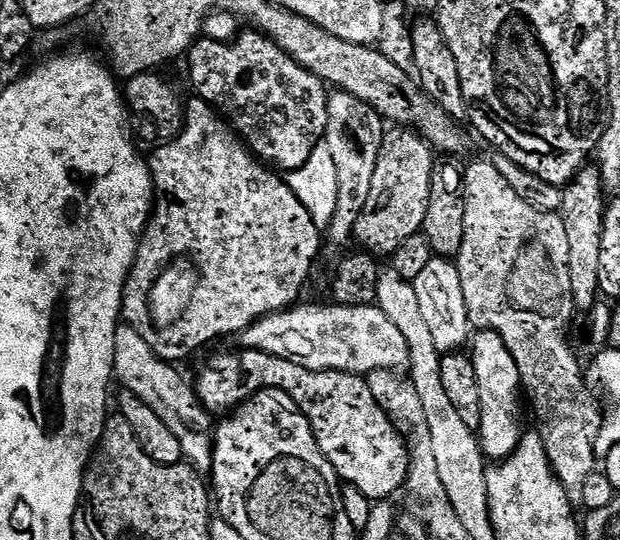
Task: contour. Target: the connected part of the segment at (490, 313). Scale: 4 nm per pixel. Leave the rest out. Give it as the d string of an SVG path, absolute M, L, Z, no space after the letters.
M492 161L473 162L463 170L463 193L465 195L465 211L463 212L463 242L457 253L455 265L459 272L459 284L463 284L463 300L467 306L469 313L469 321L478 331L494 330L501 337L503 344L507 346L507 352L515 358L515 364L519 368L519 376L521 377L521 385L524 393L533 401L533 410L537 413L537 418L541 421L539 433L545 451L547 452L547 460L551 464L553 474L562 482L566 490L570 492L580 492L585 488L587 476L591 476L595 472L596 464L599 462L599 439L601 436L601 427L603 425L603 414L597 411L597 406L593 403L591 395L585 391L585 378L581 375L581 366L577 363L577 358L573 355L573 350L569 347L569 342L565 339L565 329L569 326L569 321L575 315L575 307L573 297L571 296L571 279L567 273L567 231L563 228L563 220L560 213L548 214L542 210L531 208L531 204L527 204L527 200L523 200L523 196L515 193L515 188L511 188L511 184L507 184L507 180L503 180L503 176L499 176L499 168L495 168Z

